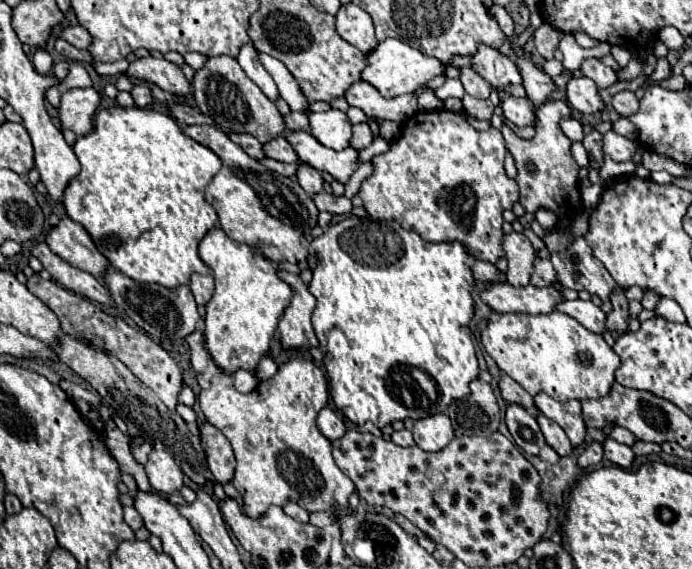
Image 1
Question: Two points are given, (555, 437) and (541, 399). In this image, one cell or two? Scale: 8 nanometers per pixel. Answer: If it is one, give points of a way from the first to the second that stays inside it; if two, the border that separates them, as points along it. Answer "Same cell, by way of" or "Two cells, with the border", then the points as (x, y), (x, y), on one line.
Two cells, with the border (537, 412), (541, 412), (549, 417), (549, 419), (555, 421), (565, 431), (575, 449)

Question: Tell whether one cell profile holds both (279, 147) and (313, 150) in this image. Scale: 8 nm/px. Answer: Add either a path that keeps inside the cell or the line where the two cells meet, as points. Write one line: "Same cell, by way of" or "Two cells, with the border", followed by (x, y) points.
Two cells, with the border (282, 136), (293, 145), (299, 160)

